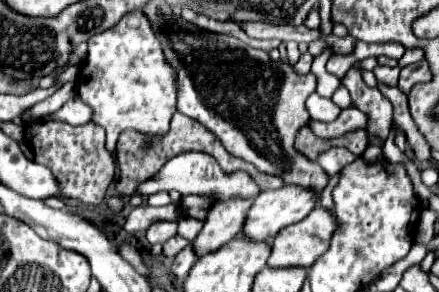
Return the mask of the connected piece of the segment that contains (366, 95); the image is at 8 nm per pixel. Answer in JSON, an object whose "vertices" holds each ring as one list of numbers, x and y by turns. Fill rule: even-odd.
{"vertices":[[354,68,348,70,342,84,350,90,352,106,368,116,368,134,384,144,392,126,392,104,388,98,384,98,378,88,366,86,360,72]]}

